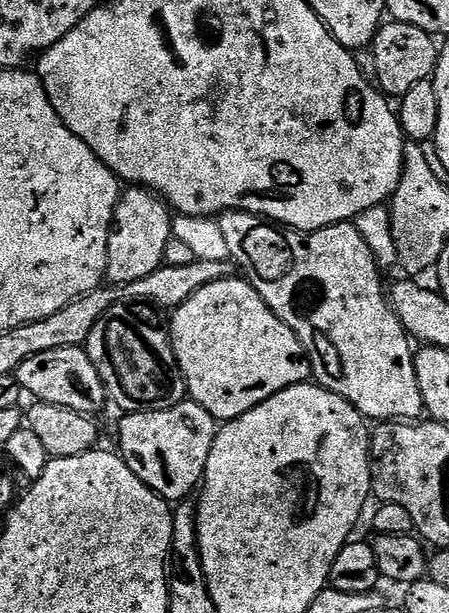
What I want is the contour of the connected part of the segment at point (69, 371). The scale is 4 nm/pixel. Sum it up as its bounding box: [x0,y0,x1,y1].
[17,346,109,415]

